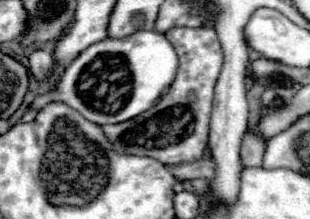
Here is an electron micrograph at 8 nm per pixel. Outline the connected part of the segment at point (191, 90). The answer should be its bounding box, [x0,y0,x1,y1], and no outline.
[103,26,223,164]

